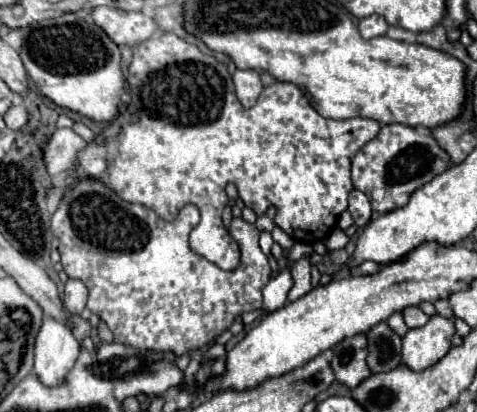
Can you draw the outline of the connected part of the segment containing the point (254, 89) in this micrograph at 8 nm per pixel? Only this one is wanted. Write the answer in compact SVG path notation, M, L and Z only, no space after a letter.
M237 68L235 74L233 74L233 84L235 84L237 98L245 108L251 108L257 102L261 90L263 90L263 84L259 80L257 70L241 70L241 68Z

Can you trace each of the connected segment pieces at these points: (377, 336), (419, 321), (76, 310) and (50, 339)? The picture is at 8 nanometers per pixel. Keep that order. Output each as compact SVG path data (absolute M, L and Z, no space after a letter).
M379 322L367 330L367 350L367 364L371 372L389 372L401 364L401 338L387 322Z
M407 306L403 310L403 318L405 318L405 324L409 328L419 328L419 326L425 326L429 322L429 316L423 314L417 306Z
M67 280L63 304L67 306L69 314L81 314L81 310L87 304L87 296L89 296L87 286L81 280Z
M45 316L41 330L35 340L35 374L47 386L57 386L63 382L75 358L79 354L79 340L73 332L57 322L55 318Z

